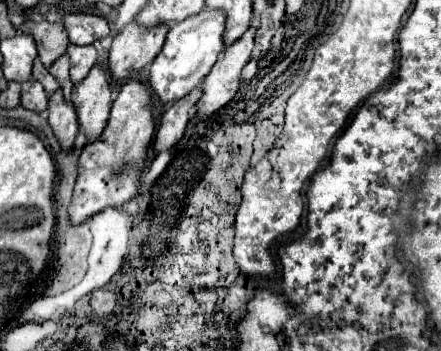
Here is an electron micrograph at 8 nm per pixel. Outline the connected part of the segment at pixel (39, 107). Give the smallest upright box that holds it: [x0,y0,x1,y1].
[21,82,49,112]

